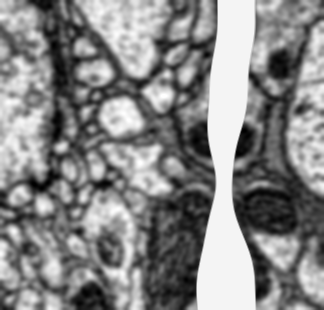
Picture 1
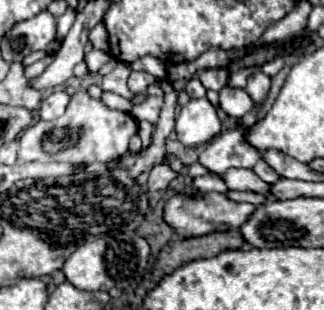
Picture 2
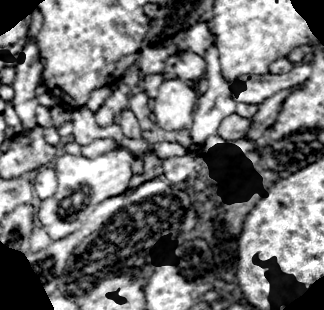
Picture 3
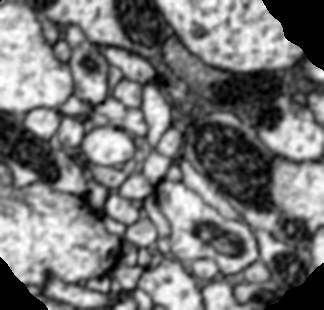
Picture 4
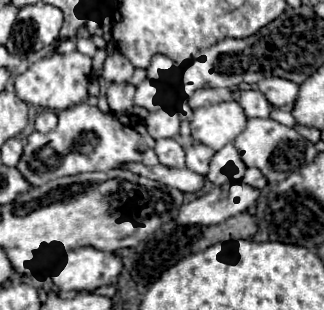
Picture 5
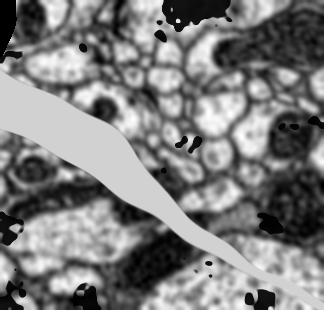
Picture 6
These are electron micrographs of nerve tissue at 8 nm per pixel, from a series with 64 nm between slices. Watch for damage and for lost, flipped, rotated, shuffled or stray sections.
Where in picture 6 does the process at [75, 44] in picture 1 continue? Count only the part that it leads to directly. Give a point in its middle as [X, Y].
[289, 77]

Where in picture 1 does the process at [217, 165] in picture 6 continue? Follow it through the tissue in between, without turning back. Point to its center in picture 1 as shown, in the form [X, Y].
[187, 73]

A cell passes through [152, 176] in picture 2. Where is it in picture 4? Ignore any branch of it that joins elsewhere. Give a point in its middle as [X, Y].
[170, 143]

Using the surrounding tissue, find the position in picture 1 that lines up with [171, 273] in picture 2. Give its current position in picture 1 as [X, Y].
[287, 163]

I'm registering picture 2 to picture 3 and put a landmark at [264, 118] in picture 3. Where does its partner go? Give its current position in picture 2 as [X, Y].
[271, 190]

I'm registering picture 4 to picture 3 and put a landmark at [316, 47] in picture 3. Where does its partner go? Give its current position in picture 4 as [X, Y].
[41, 11]

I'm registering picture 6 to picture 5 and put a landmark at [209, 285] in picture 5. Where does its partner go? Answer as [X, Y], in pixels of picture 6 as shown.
[202, 294]

